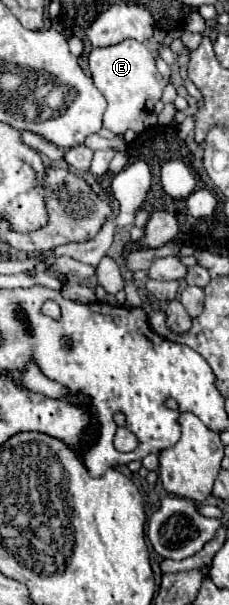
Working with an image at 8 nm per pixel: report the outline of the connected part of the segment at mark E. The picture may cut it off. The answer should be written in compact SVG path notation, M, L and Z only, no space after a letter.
M125 39L111 47L99 47L89 53L89 69L95 87L107 101L103 127L115 135L123 135L127 129L143 131L145 117L153 111L165 89L165 79L157 71L155 57L145 43Z

